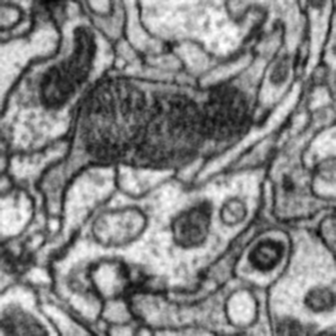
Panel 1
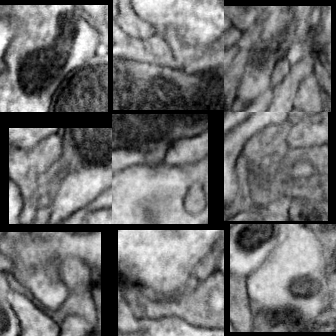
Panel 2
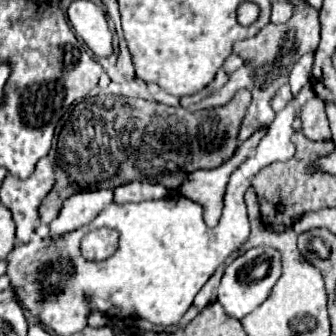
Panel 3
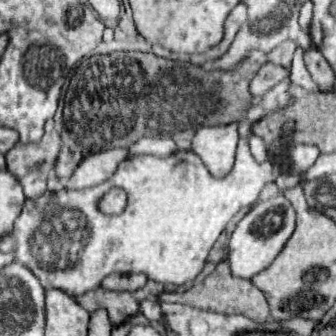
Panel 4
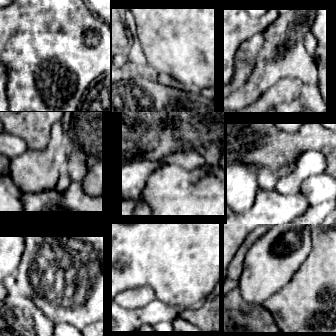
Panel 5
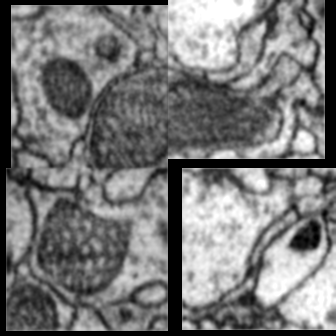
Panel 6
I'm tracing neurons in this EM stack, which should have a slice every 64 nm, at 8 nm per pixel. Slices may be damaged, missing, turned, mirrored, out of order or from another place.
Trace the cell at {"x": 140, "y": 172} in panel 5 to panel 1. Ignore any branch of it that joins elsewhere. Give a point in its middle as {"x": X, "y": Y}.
{"x": 93, "y": 185}

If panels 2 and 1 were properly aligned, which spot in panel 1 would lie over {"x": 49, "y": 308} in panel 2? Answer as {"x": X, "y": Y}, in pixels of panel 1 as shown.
{"x": 87, "y": 320}

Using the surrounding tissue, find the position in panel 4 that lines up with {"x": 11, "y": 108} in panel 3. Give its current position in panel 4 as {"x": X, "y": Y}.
{"x": 15, "y": 70}

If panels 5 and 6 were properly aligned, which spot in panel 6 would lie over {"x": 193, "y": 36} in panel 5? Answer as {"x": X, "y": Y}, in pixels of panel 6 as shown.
{"x": 193, "y": 18}

